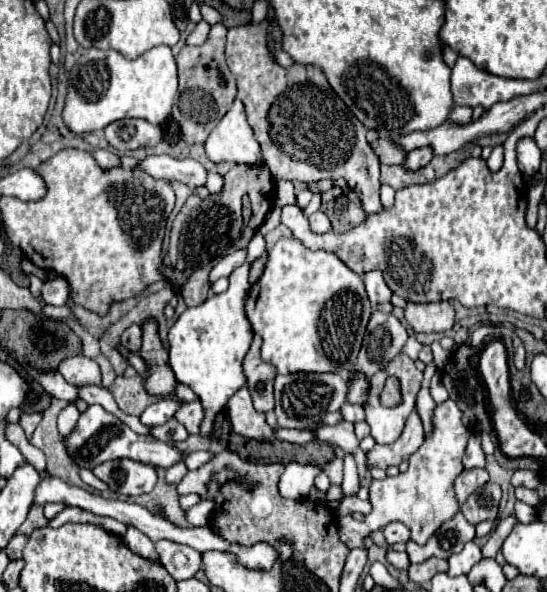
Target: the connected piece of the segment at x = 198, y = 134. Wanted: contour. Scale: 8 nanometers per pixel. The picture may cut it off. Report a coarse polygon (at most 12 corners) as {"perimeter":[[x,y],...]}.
{"perimeter":[[212,25],[178,57],[174,119],[204,143],[236,97],[224,59],[228,29]]}

